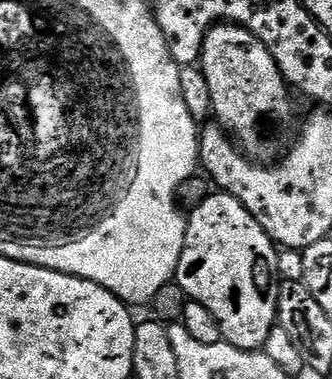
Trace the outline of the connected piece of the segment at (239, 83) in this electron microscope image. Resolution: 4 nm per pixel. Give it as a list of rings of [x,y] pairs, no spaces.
[[[218,24],[209,29],[203,40],[199,65],[203,76],[207,76],[207,88],[211,88],[216,121],[228,131],[241,153],[258,164],[280,163],[294,149],[297,118],[293,115],[293,102],[289,99],[291,87],[279,72],[271,52],[267,52],[265,45],[250,30],[232,24]]]

